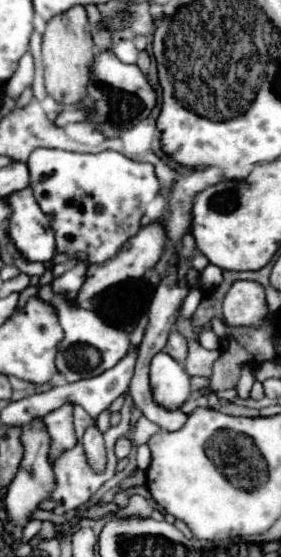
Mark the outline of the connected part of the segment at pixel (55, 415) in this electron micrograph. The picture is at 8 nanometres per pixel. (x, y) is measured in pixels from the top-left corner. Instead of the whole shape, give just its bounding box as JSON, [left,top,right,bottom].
[42,404,76,464]

